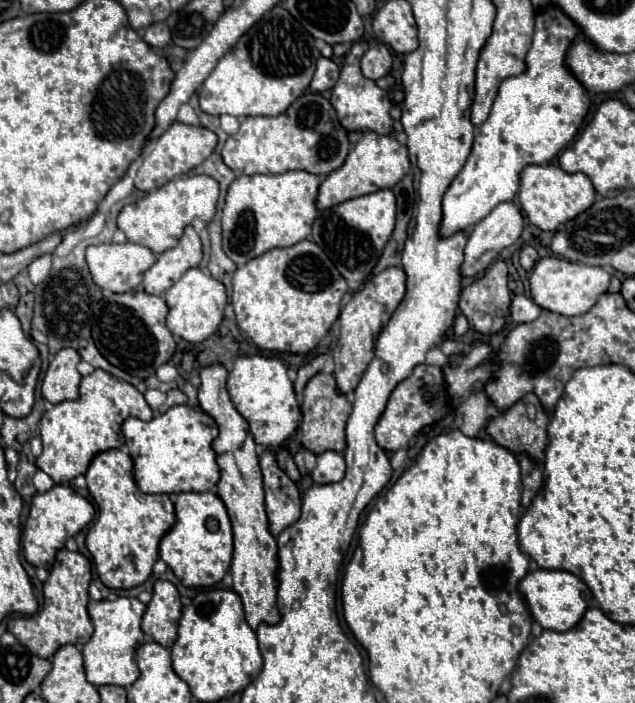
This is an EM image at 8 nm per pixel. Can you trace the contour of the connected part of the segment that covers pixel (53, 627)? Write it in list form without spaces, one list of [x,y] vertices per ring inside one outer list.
[[[60,549],[56,553],[56,563],[50,571],[50,577],[44,583],[44,607],[40,613],[30,617],[16,617],[8,621],[8,631],[34,655],[52,657],[62,645],[78,645],[82,647],[92,637],[92,621],[88,617],[88,585],[90,585],[90,561],[68,549]]]

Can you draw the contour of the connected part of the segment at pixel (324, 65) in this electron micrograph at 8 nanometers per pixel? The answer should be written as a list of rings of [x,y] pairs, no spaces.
[[[320,57],[318,63],[316,63],[316,73],[312,77],[310,89],[312,91],[328,91],[328,89],[332,89],[334,83],[338,81],[338,73],[340,73],[340,69],[332,59]]]

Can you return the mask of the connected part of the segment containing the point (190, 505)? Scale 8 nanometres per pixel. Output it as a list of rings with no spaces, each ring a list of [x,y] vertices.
[[[180,493],[176,503],[176,523],[160,539],[160,559],[174,571],[186,587],[212,587],[222,581],[233,555],[233,533],[222,499],[208,493]]]

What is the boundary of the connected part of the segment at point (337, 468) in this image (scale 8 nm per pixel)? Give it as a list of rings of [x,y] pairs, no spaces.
[[[324,451],[322,455],[318,455],[318,465],[312,471],[312,479],[316,483],[336,483],[342,481],[344,473],[346,473],[346,465],[342,453]]]

